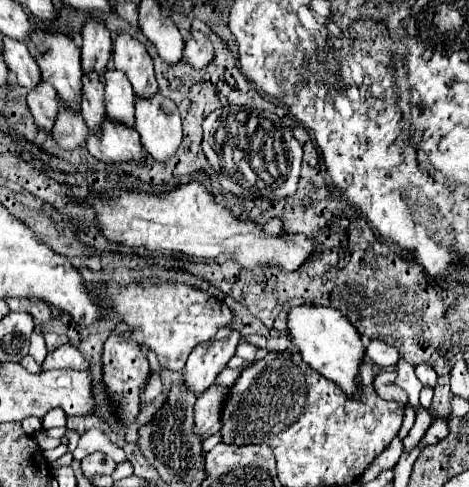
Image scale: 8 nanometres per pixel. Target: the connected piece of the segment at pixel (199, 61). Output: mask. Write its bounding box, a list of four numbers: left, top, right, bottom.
[183,31,213,69]

